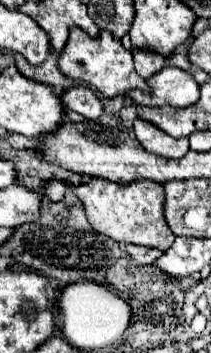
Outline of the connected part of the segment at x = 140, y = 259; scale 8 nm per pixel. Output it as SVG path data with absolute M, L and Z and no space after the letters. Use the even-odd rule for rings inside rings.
M128 244L126 250L128 250L130 258L136 260L138 264L154 264L154 260L158 260L162 256L160 250L146 248L146 246L132 246L132 244Z

